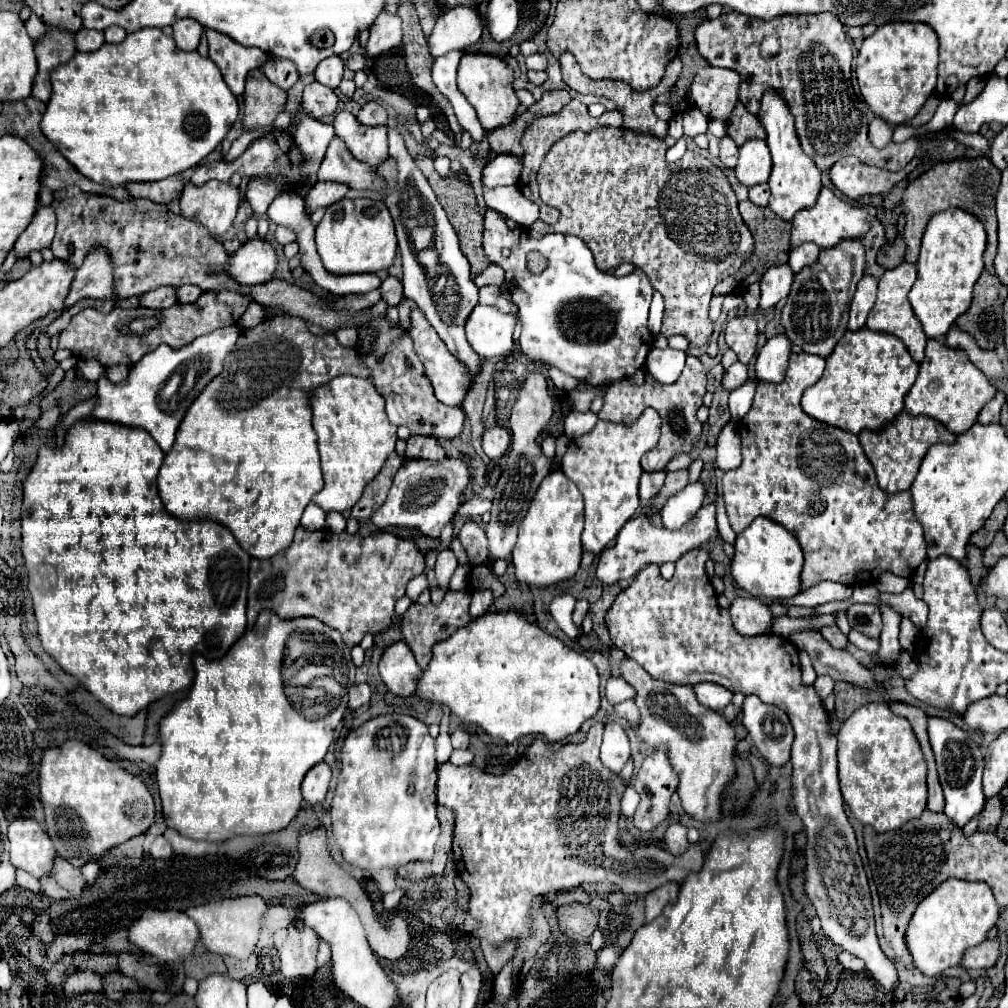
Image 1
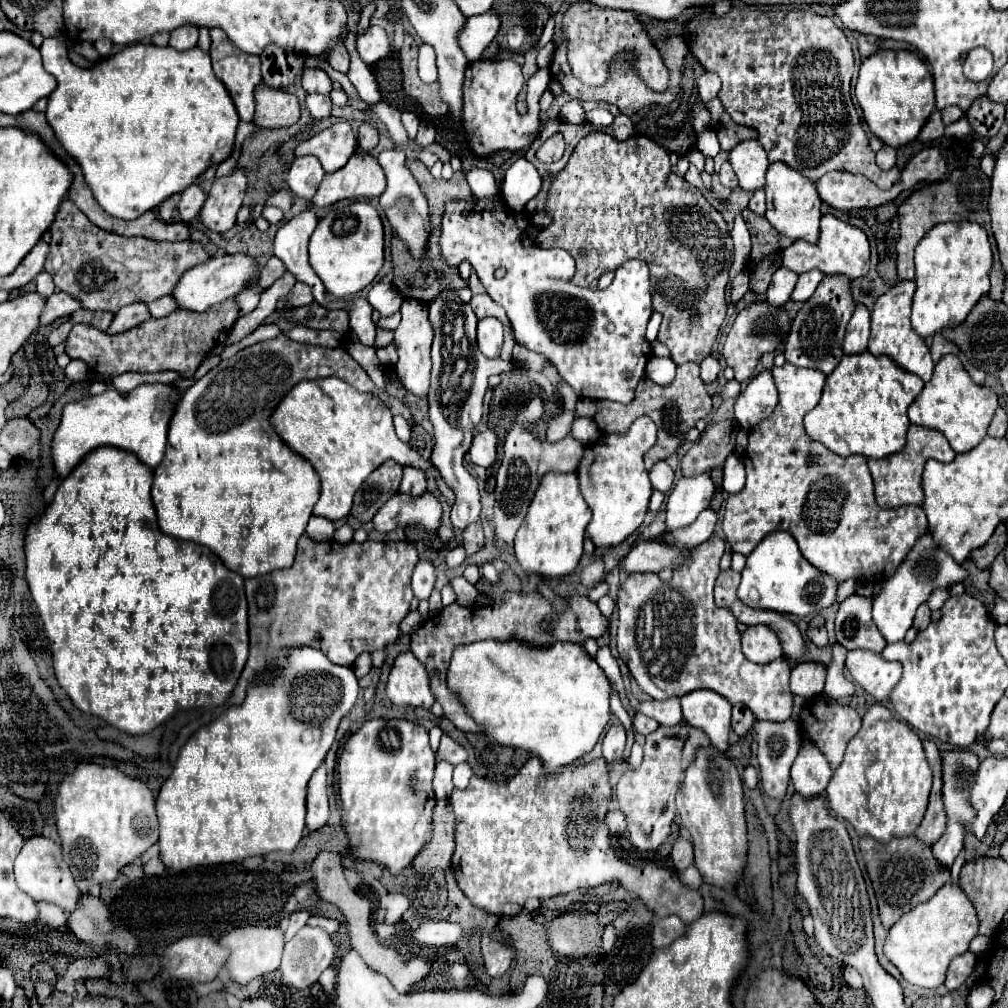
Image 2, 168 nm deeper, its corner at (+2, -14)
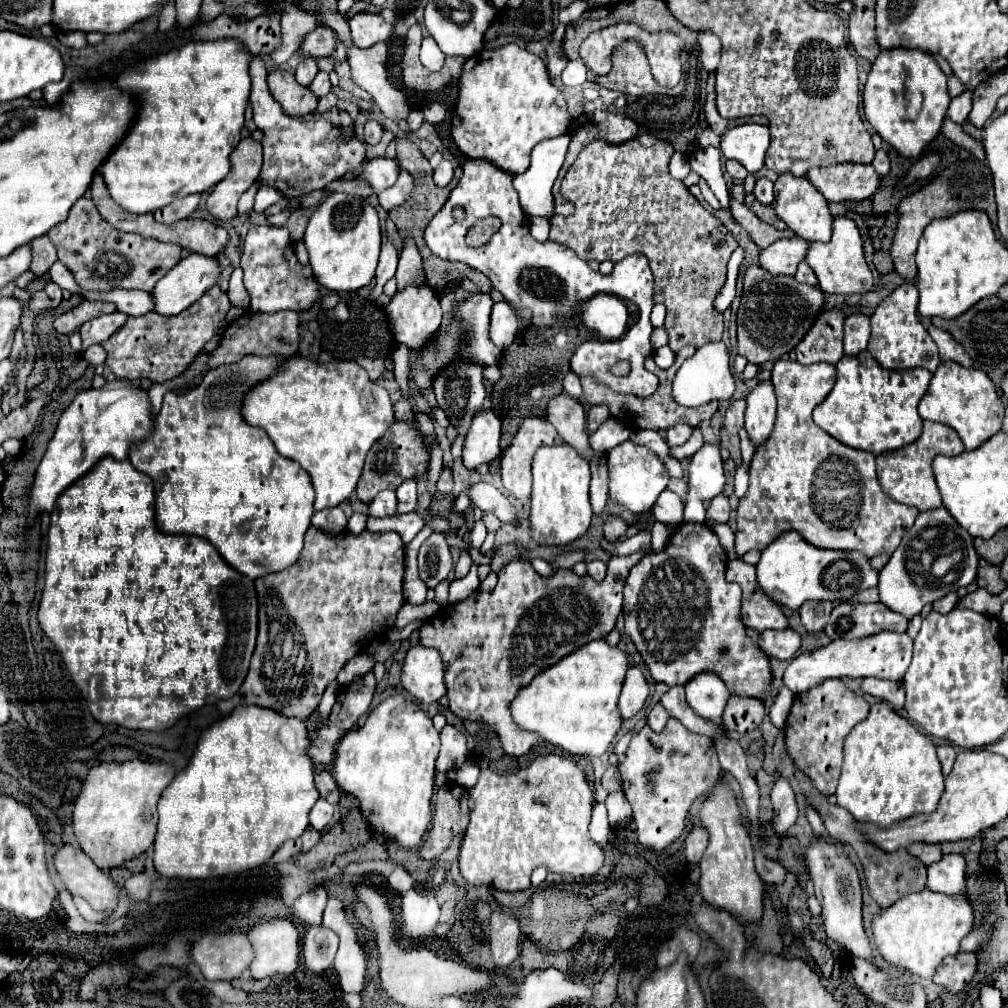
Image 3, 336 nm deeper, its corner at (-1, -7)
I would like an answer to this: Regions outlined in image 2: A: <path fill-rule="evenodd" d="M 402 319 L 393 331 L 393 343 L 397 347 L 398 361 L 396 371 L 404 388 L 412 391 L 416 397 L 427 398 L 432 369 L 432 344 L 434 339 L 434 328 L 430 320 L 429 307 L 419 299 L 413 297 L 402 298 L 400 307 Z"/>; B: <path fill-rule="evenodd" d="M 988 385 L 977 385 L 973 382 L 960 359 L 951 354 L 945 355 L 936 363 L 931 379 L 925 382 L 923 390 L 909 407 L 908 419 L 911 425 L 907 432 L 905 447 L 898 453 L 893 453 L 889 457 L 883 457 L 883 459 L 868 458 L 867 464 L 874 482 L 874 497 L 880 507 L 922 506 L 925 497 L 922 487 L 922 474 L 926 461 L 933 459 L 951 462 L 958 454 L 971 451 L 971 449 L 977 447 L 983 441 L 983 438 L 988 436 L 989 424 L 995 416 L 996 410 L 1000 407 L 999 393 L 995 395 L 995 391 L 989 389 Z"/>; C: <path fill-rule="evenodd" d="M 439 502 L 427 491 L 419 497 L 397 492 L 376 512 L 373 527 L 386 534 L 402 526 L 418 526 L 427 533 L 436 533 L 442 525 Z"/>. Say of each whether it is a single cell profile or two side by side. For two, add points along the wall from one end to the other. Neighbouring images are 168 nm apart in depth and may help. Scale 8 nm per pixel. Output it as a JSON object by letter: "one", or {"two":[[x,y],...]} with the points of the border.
{"A":"one","B":{"two":[[911,424],[935,428],[958,453]]},"C":"one"}

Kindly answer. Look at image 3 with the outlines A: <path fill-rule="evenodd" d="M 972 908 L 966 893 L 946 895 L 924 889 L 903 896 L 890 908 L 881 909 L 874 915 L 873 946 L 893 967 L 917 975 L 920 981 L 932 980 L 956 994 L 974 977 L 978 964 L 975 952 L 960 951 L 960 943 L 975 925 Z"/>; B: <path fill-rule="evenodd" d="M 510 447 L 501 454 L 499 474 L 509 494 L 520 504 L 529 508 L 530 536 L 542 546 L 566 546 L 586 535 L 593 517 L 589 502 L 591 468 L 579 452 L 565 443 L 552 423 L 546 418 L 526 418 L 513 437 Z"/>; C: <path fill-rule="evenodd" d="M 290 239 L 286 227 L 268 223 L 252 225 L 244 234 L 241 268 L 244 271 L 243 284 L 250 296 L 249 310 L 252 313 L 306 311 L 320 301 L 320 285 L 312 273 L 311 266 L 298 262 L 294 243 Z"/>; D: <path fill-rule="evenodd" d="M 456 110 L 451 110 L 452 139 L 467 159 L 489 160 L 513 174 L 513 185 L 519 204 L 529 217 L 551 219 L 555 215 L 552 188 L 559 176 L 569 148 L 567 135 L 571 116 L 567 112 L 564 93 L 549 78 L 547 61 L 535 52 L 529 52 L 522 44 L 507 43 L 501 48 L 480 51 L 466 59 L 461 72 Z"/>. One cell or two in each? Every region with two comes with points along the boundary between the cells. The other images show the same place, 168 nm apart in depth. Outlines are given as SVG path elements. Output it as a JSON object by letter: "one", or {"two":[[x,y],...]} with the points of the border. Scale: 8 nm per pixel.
{"A":{"two":[[959,951],[947,955],[938,964],[931,979]]},"B":{"two":[[564,443],[544,445],[534,454],[530,468],[532,483],[528,506]]},"C":"one","D":{"two":[[566,134],[549,137],[540,141],[531,150],[529,163],[526,168],[513,174]]}}

